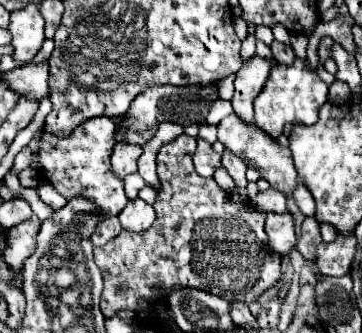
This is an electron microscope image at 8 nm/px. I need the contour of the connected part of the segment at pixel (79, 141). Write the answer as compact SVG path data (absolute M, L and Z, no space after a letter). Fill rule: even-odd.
M92 117L78 125L74 133L68 137L56 137L42 129L38 139L38 157L40 157L40 175L66 199L74 197L86 197L96 203L102 211L102 219L118 215L126 203L126 191L124 181L112 173L110 155L114 149L114 121L108 117Z

